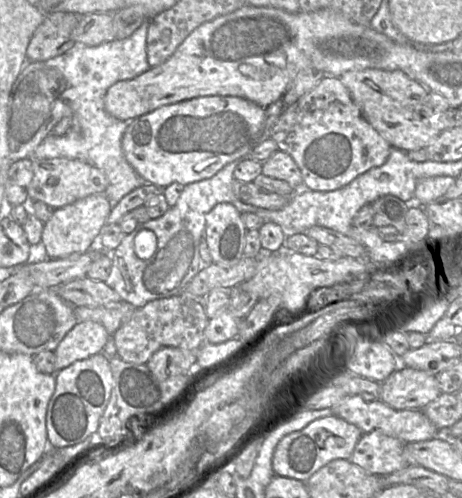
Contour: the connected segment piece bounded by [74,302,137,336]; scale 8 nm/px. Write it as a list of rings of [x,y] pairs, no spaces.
[[[118,302],[106,307],[74,307],[78,323],[93,321],[102,324],[108,334],[113,334],[126,323],[137,308],[127,302]]]

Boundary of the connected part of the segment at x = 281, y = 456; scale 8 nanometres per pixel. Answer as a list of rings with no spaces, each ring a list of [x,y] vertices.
[[[326,415],[310,421],[303,428],[285,435],[276,445],[272,468],[275,475],[306,482],[316,471],[334,459],[349,459],[363,432],[336,416]]]

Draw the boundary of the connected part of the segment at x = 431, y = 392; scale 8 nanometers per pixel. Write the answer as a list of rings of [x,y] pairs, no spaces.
[[[400,365],[380,383],[378,398],[394,409],[422,409],[440,393],[434,374]]]

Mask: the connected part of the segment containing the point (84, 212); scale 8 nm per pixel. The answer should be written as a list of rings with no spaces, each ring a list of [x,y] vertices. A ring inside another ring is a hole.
[[[93,194],[61,208],[54,209],[50,219],[44,223],[41,242],[48,259],[67,258],[73,254],[89,251],[96,245],[99,234],[111,213],[112,205],[103,194]]]

